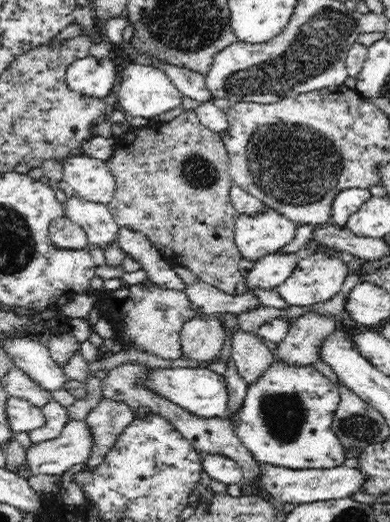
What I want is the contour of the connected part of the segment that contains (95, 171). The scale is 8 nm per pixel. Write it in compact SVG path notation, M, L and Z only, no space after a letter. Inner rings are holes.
M81 153L69 156L62 164L62 180L78 197L105 205L113 199L115 178L105 161Z

